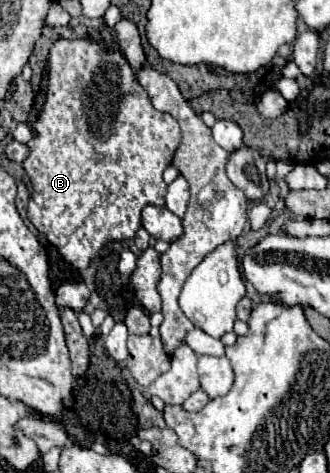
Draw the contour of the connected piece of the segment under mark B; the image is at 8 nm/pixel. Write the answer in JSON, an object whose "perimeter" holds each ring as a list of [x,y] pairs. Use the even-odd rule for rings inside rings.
{"perimeter":[[[111,28],[111,40],[91,40],[91,38],[83,38],[83,40],[57,40],[50,48],[48,64],[47,64],[47,100],[43,104],[43,110],[39,114],[39,120],[35,124],[37,134],[27,142],[31,154],[29,158],[23,162],[25,172],[31,180],[33,186],[33,194],[31,194],[31,202],[29,202],[29,210],[27,216],[31,220],[31,224],[43,232],[47,236],[47,240],[59,250],[59,254],[75,268],[75,270],[85,270],[89,266],[89,260],[93,258],[93,254],[97,254],[97,250],[101,250],[101,246],[105,246],[107,242],[113,240],[127,240],[133,238],[137,228],[141,226],[141,210],[147,204],[155,204],[155,206],[165,206],[165,190],[167,184],[163,180],[163,170],[165,166],[171,162],[179,142],[181,142],[181,130],[177,120],[171,114],[159,112],[153,108],[153,104],[149,102],[149,96],[145,92],[145,88],[137,82],[133,68],[129,66],[127,58],[123,56],[121,48],[117,46],[117,32],[115,28]]]}

